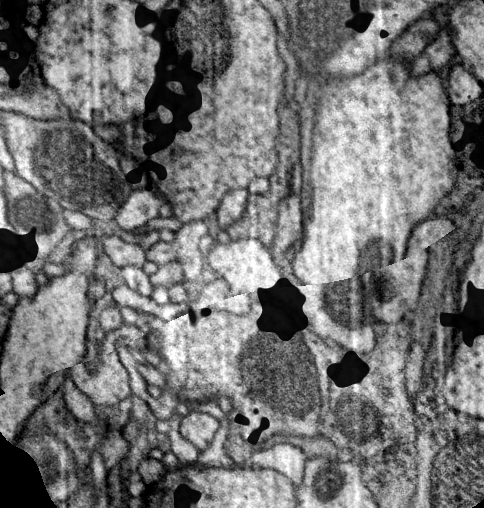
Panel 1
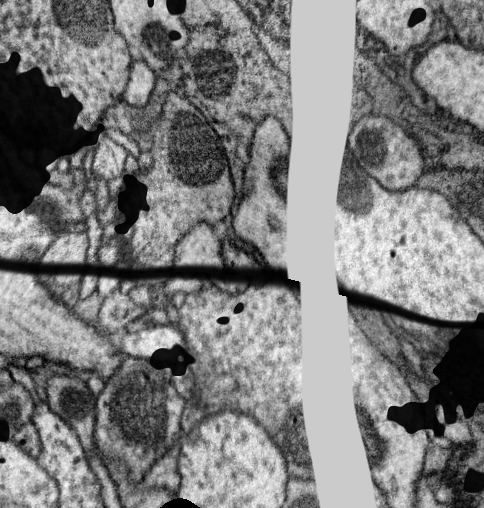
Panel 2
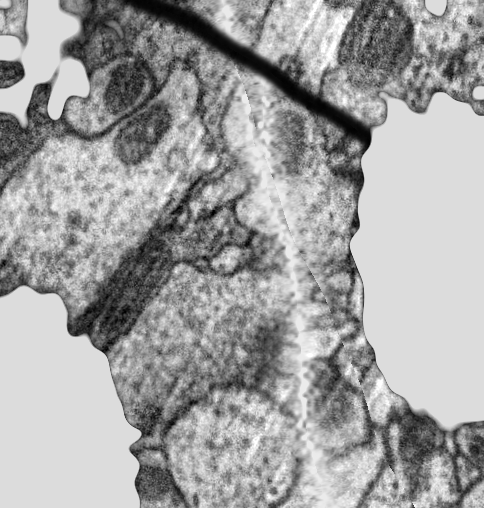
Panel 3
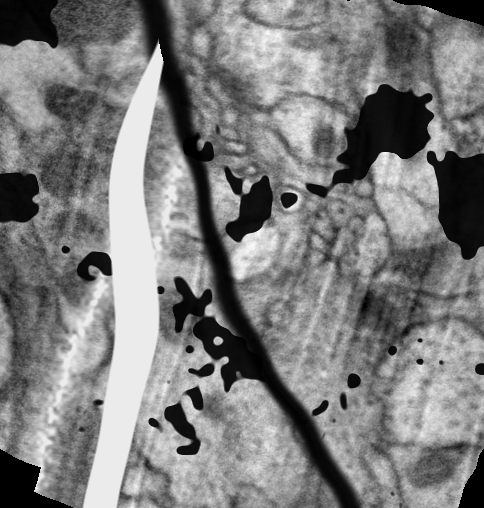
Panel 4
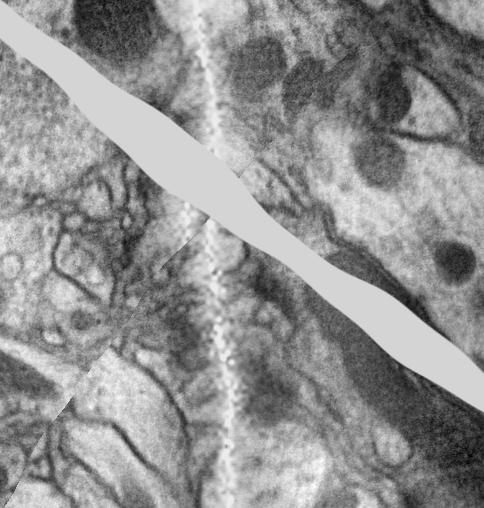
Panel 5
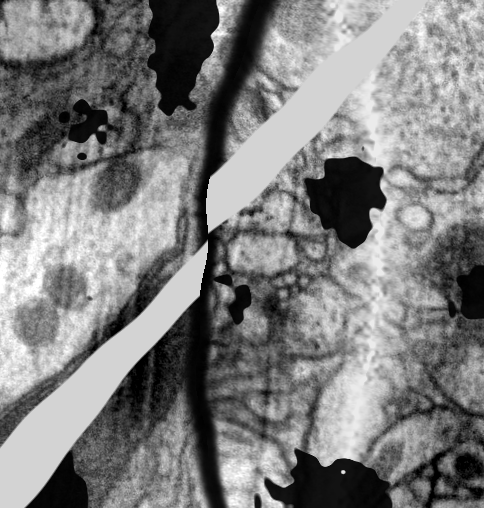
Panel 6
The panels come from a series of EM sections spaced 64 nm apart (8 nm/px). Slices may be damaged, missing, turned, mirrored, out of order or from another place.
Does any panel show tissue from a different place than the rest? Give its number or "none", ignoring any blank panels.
none

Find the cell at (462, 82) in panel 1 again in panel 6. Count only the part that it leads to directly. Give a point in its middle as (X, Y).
(6, 209)

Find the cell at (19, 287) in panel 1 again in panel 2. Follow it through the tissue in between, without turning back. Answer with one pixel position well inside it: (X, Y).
(20, 374)

